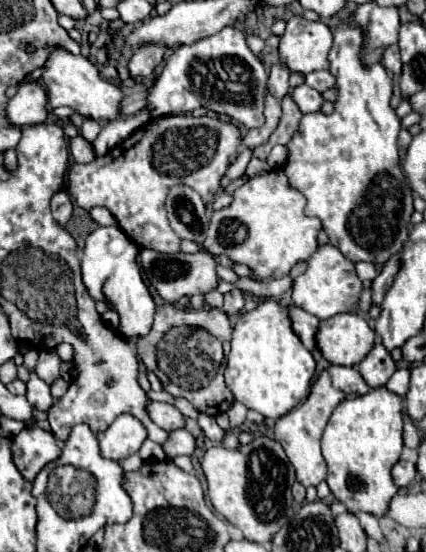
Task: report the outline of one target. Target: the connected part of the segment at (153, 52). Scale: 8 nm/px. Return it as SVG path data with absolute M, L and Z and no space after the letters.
M141 46L131 62L129 62L129 72L133 78L147 78L153 74L153 70L161 64L163 54L165 54L165 46Z

